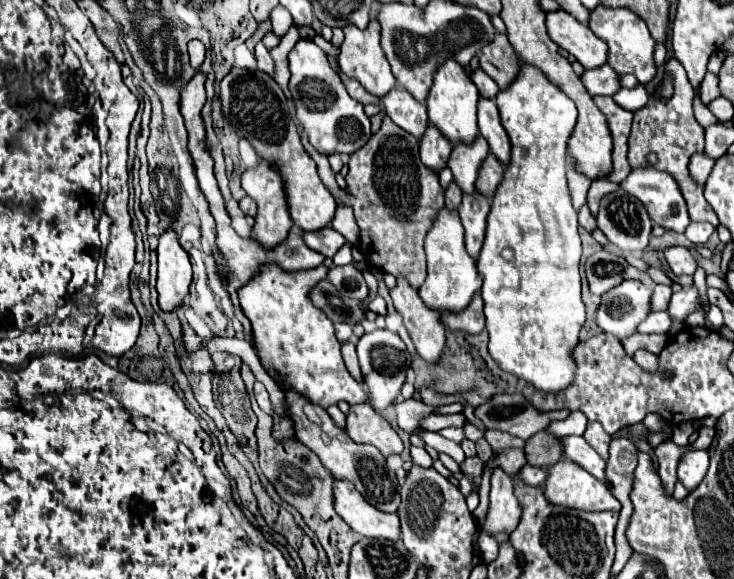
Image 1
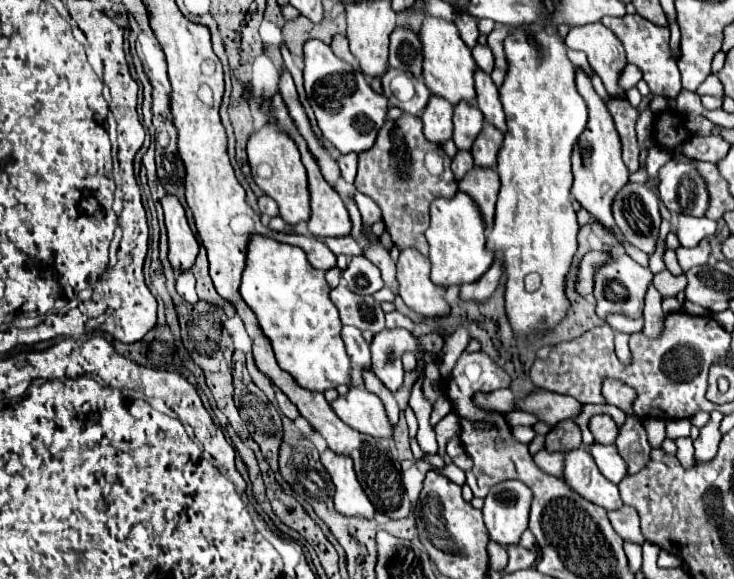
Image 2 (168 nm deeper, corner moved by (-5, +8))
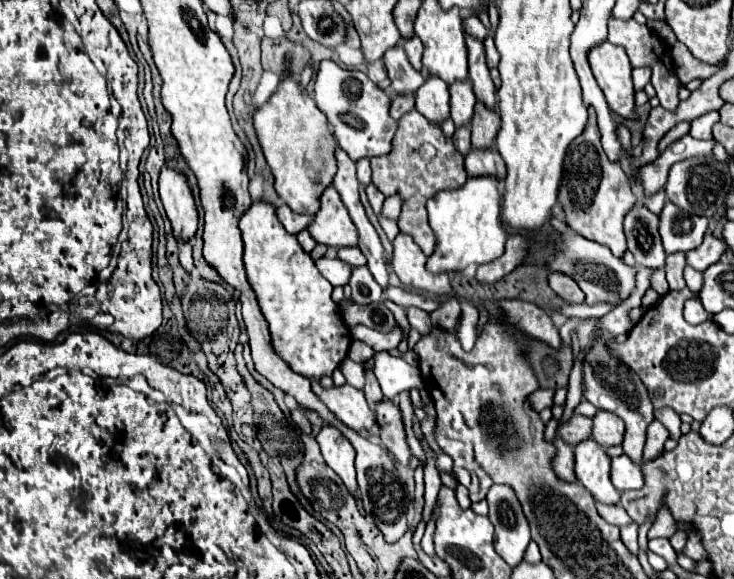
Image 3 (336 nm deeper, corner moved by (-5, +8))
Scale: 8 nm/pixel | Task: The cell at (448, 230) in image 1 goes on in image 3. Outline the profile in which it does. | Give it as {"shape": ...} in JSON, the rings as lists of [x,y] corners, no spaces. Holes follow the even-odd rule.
{"shape":[[[468,178],[464,186],[456,190],[442,190],[428,200],[430,228],[436,236],[436,248],[428,258],[426,266],[432,274],[458,272],[470,264],[488,264],[500,254],[504,254],[506,232],[500,222],[500,204],[498,204],[498,182],[496,178]]]}

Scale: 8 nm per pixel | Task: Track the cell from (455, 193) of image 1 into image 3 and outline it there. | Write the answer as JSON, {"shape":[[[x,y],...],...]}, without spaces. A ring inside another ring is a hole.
{"shape":[[[458,128],[458,130],[454,132],[452,140],[454,140],[456,150],[458,150],[462,156],[466,156],[468,150],[472,148],[472,146],[470,146],[470,128]]]}

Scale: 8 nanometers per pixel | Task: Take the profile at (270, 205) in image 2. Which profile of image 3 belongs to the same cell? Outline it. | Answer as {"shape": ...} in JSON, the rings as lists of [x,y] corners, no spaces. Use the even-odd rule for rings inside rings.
{"shape":[[[286,204],[276,206],[276,216],[278,216],[278,220],[284,224],[284,228],[286,228],[290,234],[298,234],[298,232],[304,230],[304,228],[310,224],[310,220],[312,220],[312,218],[308,218],[308,216],[300,216],[300,214],[292,212]]]}

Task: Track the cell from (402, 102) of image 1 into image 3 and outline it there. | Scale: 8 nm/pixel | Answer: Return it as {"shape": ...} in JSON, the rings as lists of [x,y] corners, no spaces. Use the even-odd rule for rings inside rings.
{"shape":[[[402,44],[394,46],[392,50],[388,50],[384,54],[384,64],[386,64],[386,70],[388,70],[388,78],[392,82],[390,88],[398,96],[414,94],[426,82],[426,78],[422,76],[422,72],[418,72],[410,64],[410,60],[408,60]]]}

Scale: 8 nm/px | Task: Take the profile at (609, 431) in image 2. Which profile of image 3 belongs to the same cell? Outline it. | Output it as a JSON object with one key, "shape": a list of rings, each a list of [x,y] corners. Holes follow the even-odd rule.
{"shape":[[[598,410],[592,420],[594,420],[592,438],[594,438],[600,446],[608,448],[608,446],[618,446],[618,444],[622,442],[622,436],[624,436],[624,422],[622,422],[616,414]]]}

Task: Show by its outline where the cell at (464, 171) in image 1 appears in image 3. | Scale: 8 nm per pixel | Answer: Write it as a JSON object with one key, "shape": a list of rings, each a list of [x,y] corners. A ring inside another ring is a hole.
{"shape":[[[454,82],[450,88],[450,116],[456,124],[456,128],[470,126],[474,106],[476,106],[476,96],[472,92],[472,84],[470,82]]]}

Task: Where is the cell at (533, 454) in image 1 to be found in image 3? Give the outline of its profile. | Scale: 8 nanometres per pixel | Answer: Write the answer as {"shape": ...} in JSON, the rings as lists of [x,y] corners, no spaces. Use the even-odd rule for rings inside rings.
{"shape":[[[572,416],[568,422],[558,424],[558,436],[570,446],[580,444],[582,440],[588,440],[590,434],[592,434],[592,418],[586,418],[586,416]]]}

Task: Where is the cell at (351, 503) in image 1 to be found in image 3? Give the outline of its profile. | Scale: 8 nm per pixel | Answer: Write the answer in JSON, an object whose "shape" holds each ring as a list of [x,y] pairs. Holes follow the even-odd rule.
{"shape":[[[324,426],[322,432],[316,436],[322,456],[326,464],[342,478],[348,492],[356,496],[358,484],[356,484],[356,470],[354,470],[354,450],[352,444],[342,436],[338,428]]]}

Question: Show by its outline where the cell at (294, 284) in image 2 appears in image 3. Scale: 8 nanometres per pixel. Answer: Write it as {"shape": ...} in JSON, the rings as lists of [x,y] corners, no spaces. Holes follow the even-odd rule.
{"shape":[[[254,202],[240,218],[244,268],[260,310],[268,322],[272,348],[300,376],[320,380],[332,376],[346,358],[352,336],[342,322],[338,304],[330,298],[332,284],[318,272],[314,260],[278,222],[274,206]]]}

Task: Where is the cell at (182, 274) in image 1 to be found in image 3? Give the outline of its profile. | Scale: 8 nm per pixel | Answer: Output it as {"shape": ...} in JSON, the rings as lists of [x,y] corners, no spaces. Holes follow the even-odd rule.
{"shape":[[[162,168],[158,184],[164,210],[172,224],[172,234],[180,242],[192,242],[198,230],[198,212],[184,174]]]}

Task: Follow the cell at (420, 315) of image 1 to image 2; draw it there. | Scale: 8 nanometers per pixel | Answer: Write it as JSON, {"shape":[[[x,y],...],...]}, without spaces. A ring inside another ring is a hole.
{"shape":[[[406,248],[400,252],[396,266],[400,296],[414,312],[420,312],[422,316],[444,316],[450,312],[450,306],[444,300],[444,288],[430,280],[430,260],[426,256],[416,248]]]}

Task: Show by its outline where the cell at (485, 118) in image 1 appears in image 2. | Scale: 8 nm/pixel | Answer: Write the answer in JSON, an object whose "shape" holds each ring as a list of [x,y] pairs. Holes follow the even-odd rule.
{"shape":[[[476,68],[476,72],[474,72],[474,88],[476,88],[476,106],[482,110],[484,118],[488,122],[492,122],[492,126],[496,126],[498,130],[504,132],[506,118],[504,118],[504,110],[500,106],[498,88],[492,82],[492,78],[488,74],[484,74],[480,68]]]}

